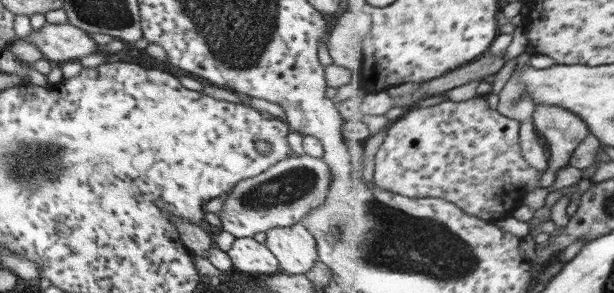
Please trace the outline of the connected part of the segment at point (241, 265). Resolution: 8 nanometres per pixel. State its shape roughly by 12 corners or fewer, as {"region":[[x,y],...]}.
{"region":[[253,237],[236,238],[226,253],[234,268],[280,272],[275,255]]}

